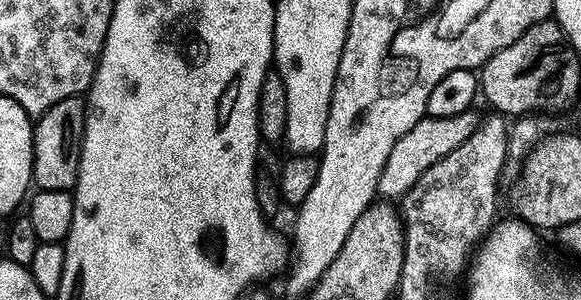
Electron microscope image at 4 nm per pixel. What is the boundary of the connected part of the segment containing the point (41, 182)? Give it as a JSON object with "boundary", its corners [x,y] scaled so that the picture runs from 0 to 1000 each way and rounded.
{"boundary":[[[145,320],[102,330],[95,357],[88,357],[62,393],[57,423],[57,617],[64,630],[81,637],[119,637],[133,610],[133,573],[139,540],[139,480],[146,460],[146,357]]]}

